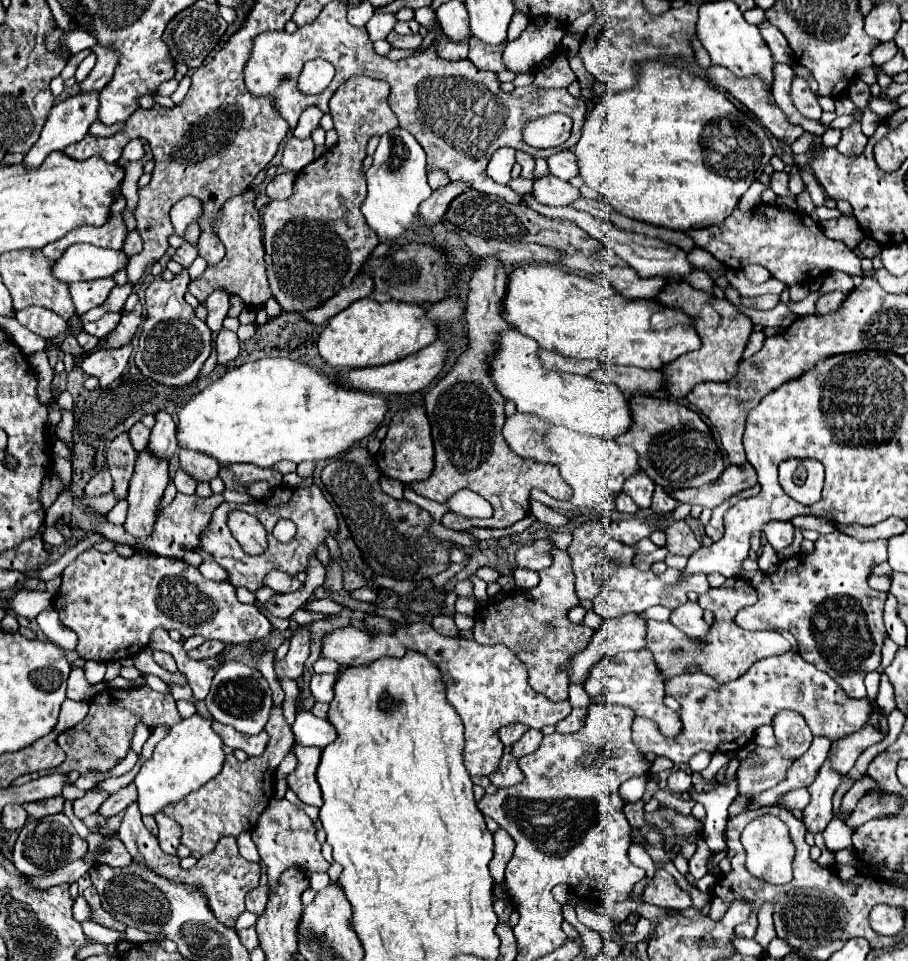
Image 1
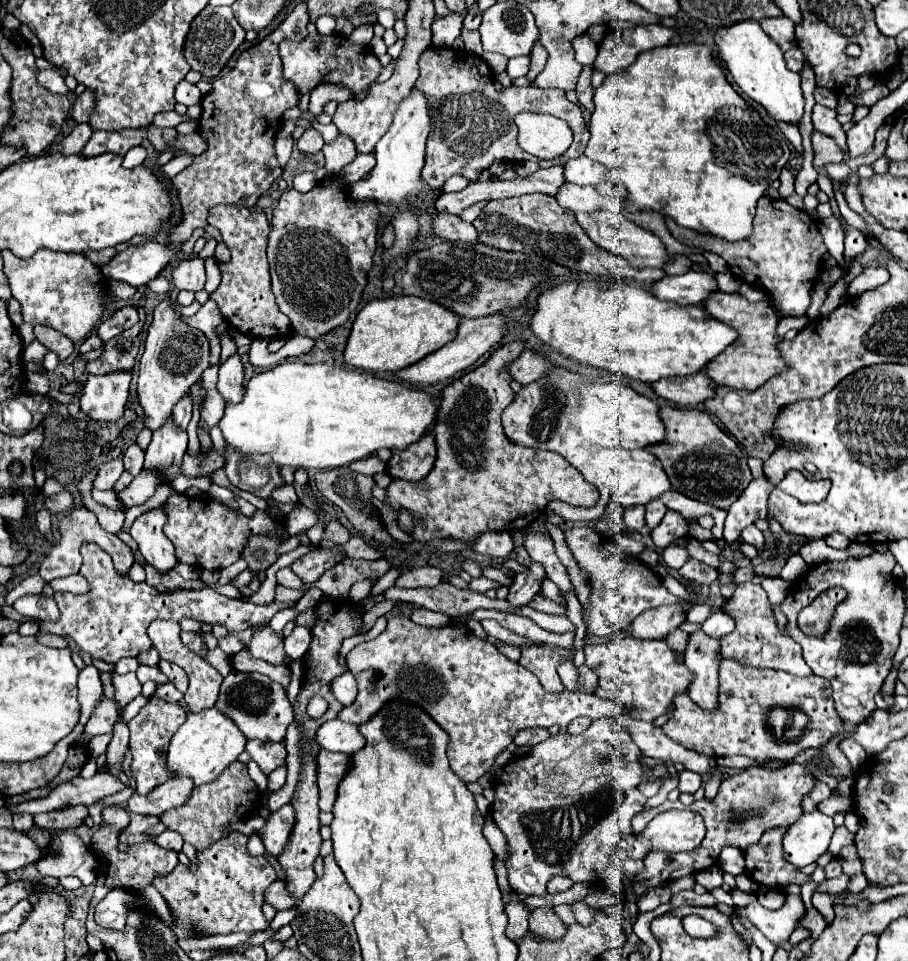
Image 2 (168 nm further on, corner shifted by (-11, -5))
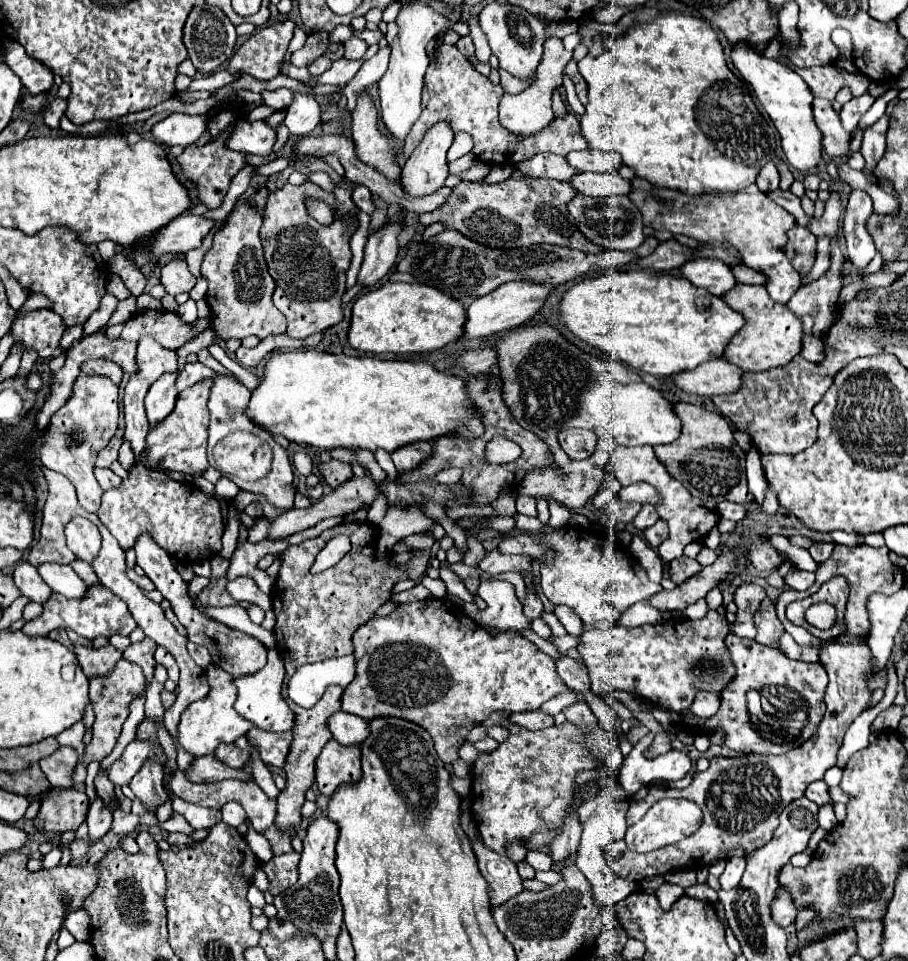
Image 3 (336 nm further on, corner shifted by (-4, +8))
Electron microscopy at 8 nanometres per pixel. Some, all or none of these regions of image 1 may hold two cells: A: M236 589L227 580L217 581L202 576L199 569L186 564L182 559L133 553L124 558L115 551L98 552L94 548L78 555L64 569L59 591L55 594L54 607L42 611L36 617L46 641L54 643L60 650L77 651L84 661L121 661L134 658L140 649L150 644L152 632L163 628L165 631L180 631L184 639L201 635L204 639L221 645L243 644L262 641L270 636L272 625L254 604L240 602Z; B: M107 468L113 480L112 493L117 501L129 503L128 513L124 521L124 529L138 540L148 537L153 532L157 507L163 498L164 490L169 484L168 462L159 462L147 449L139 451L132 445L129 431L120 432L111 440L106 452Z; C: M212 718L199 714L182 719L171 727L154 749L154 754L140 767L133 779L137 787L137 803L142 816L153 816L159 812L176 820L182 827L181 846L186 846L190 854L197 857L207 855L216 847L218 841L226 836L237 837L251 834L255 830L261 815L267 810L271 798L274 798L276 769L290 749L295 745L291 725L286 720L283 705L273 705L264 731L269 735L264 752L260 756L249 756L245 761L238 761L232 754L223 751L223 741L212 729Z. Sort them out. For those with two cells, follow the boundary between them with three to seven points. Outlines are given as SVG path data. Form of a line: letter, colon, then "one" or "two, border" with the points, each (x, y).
A: two, border (54, 607), (61, 621), (77, 634), (76, 650)
B: two, border (139, 451), (134, 473), (127, 488), (126, 499)
C: two, border (225, 755), (220, 770), (212, 778), (198, 790), (182, 801), (170, 805), (164, 811)

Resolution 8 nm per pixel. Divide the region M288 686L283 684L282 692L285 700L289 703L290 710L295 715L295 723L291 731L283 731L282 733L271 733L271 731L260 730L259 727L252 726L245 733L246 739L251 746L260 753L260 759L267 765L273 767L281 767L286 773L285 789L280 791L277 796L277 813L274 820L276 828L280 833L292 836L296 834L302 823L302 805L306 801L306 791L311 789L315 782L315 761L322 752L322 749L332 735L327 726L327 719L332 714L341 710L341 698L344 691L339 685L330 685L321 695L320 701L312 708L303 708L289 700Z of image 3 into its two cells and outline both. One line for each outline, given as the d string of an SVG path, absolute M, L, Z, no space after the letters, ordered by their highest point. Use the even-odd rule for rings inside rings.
M285 683L282 686L282 692L285 700L289 703L290 710L295 715L295 723L291 729L293 740L290 744L289 753L284 765L281 767L282 771L286 773L286 783L284 791L280 791L277 796L277 813L274 824L276 824L276 828L280 830L280 833L292 836L296 834L300 823L302 823L303 815L300 812L304 801L306 801L306 791L311 789L310 787L315 782L315 761L322 752L325 743L332 739L327 726L327 719L341 710L341 698L344 688L339 687L339 685L327 686L324 694L321 695L320 701L317 701L312 708L296 706L293 701L289 700L287 691L288 686Z
M252 726L245 733L245 737L251 746L260 753L260 759L267 766L273 765L273 767L282 767L284 765L293 740L291 731L271 733L271 731L260 730L256 726Z

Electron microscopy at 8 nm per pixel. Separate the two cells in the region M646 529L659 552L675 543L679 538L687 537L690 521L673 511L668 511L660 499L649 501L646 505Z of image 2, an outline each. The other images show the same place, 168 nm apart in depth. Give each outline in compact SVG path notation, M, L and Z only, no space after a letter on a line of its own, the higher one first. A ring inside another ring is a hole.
M654 499L649 501L646 505L646 529L647 532L654 530L661 524L661 521L665 517L665 513L668 511L668 508L664 507L664 504L660 502L660 499Z
M667 511L661 524L648 533L653 539L655 548L662 552L669 544L675 543L675 540L687 537L690 528L689 523L690 521L685 521L678 513Z

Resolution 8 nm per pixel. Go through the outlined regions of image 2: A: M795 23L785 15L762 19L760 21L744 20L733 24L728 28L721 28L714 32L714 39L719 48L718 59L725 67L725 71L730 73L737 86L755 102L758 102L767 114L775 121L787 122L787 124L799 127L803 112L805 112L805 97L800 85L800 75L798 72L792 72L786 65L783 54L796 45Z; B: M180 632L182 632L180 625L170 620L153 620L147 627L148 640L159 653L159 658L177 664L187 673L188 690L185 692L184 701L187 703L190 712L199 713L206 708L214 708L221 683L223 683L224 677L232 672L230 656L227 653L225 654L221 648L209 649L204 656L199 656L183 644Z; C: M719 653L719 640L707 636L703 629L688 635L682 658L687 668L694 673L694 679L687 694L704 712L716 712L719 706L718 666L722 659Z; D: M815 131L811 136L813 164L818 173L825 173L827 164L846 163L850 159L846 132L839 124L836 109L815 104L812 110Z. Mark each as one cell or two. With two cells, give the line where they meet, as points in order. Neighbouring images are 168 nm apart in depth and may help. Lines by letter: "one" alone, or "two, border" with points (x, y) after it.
A: two, border (760, 21), (761, 29), (783, 53)
B: two, border (202, 656), (213, 666), (224, 676)
C: one
D: two, border (815, 131), (828, 135), (834, 141), (842, 151), (842, 162)

